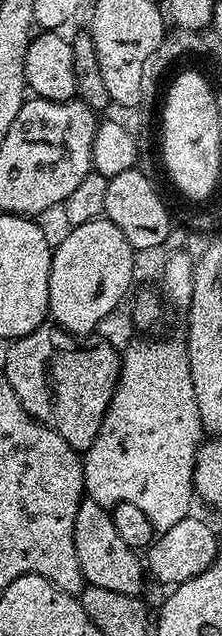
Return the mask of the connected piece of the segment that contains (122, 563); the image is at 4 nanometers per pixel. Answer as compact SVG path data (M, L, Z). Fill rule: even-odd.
M83 496L76 513L76 556L80 558L80 571L87 585L104 587L120 595L139 596L144 589L144 565L139 554L116 532L116 523L111 510L105 505L96 503L90 497Z

